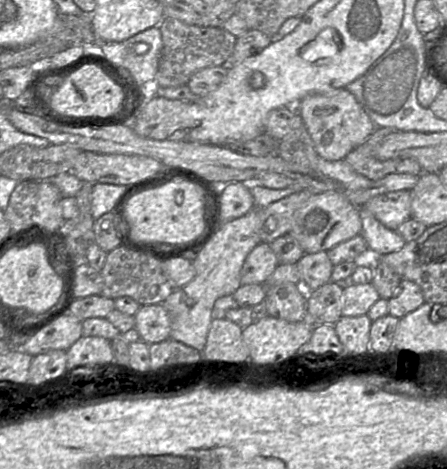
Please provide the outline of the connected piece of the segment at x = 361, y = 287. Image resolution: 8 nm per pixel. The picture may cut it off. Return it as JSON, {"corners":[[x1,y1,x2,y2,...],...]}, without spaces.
{"corners":[[372,283,343,284,342,316,361,316,368,313,372,305,380,298]]}

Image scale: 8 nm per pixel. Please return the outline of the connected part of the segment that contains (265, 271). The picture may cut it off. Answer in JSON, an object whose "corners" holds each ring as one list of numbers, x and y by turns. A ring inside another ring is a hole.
{"corners":[[261,242,246,257,241,269,241,285,264,284,279,265,270,244]]}

